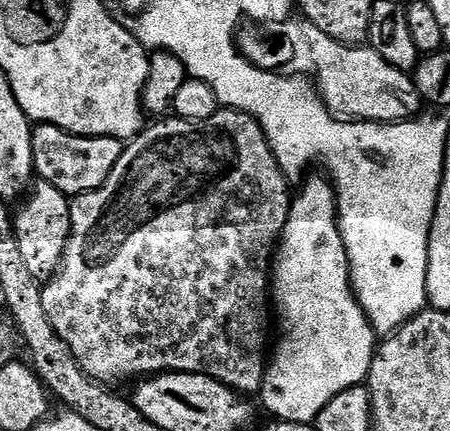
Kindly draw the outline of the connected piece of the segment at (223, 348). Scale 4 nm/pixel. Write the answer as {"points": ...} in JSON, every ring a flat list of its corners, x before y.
{"points":[[224,107,210,115,210,119,201,121,183,121,175,115,157,121,160,121,157,125,149,124,125,144,123,155,101,188,71,200,70,239,59,271,42,288,42,311,50,321,50,327,80,365,80,370,105,387,112,387,115,381,124,381,127,377,144,379,162,373,201,373,220,381,237,394,259,394,260,385,264,382,266,350,270,345,270,262,280,233,286,227,289,182,278,167,264,133,247,113]]}

